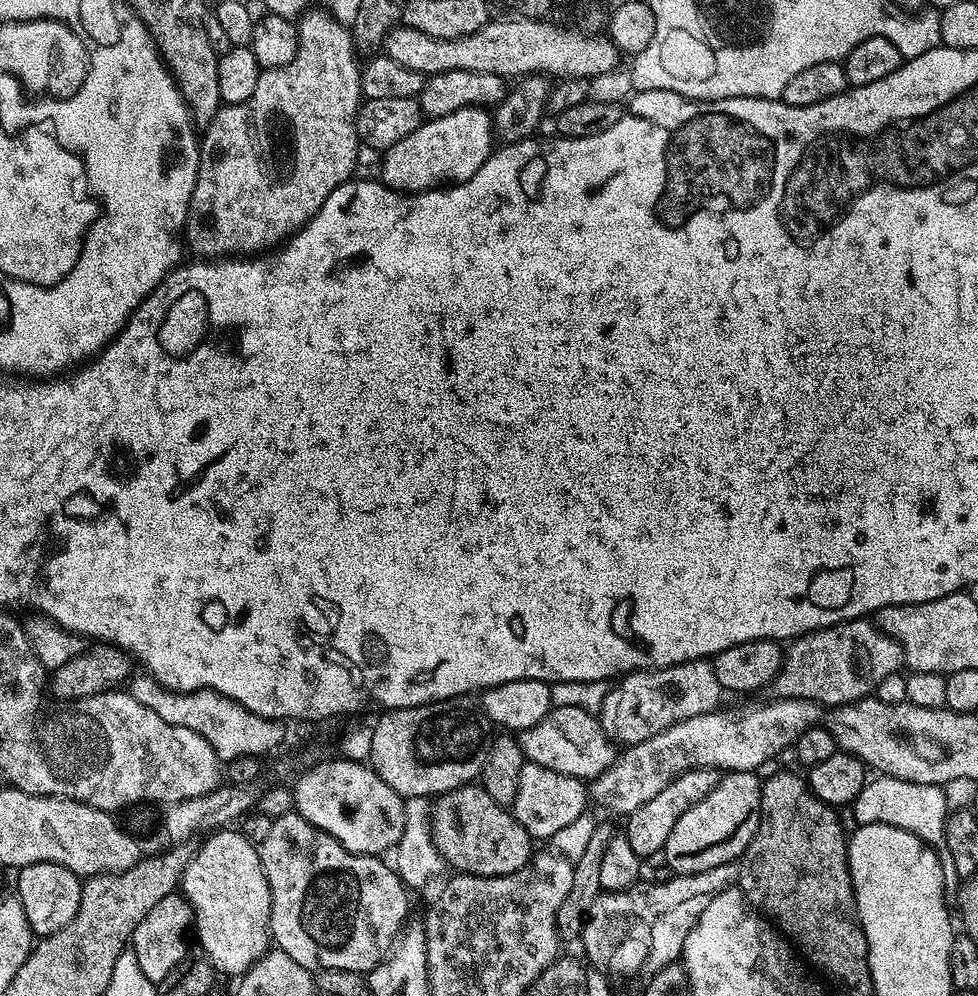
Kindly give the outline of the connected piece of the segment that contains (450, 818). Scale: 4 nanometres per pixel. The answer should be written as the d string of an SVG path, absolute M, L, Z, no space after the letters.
M478 784L464 785L435 799L432 837L445 863L463 875L500 877L516 873L534 855L534 838L505 806L494 802Z

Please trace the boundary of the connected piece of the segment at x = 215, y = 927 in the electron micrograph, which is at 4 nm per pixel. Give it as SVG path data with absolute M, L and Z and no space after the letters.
M216 830L211 833L201 848L192 853L190 862L180 880L179 891L192 908L194 917L194 936L200 939L199 951L207 956L208 961L217 973L239 978L262 958L270 948L270 886L266 882L266 874L262 870L260 850L245 838L243 831Z

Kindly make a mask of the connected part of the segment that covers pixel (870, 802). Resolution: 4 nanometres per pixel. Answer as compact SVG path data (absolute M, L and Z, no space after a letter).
M873 775L865 784L858 798L852 801L850 811L857 825L885 824L898 826L898 830L906 830L914 834L923 844L936 850L941 864L951 865L950 850L944 844L944 831L948 821L950 805L948 796L939 784L923 784L922 782L906 782L893 776Z

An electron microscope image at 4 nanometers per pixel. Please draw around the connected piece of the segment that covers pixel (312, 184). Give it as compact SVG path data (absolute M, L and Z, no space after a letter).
M308 10L299 17L296 29L298 50L290 62L281 68L266 68L261 71L258 86L254 86L254 94L246 98L246 102L224 104L218 114L211 120L207 128L203 129L200 140L200 161L194 194L188 203L188 217L184 223L182 233L186 241L186 248L193 252L196 258L224 258L229 254L260 254L265 250L275 249L285 243L288 237L299 232L304 223L330 198L330 194L347 180L353 179L356 168L356 151L362 148L360 137L356 135L356 112L360 109L362 97L360 94L361 61L356 61L358 49L352 33L343 24L339 24L332 15L323 10Z

